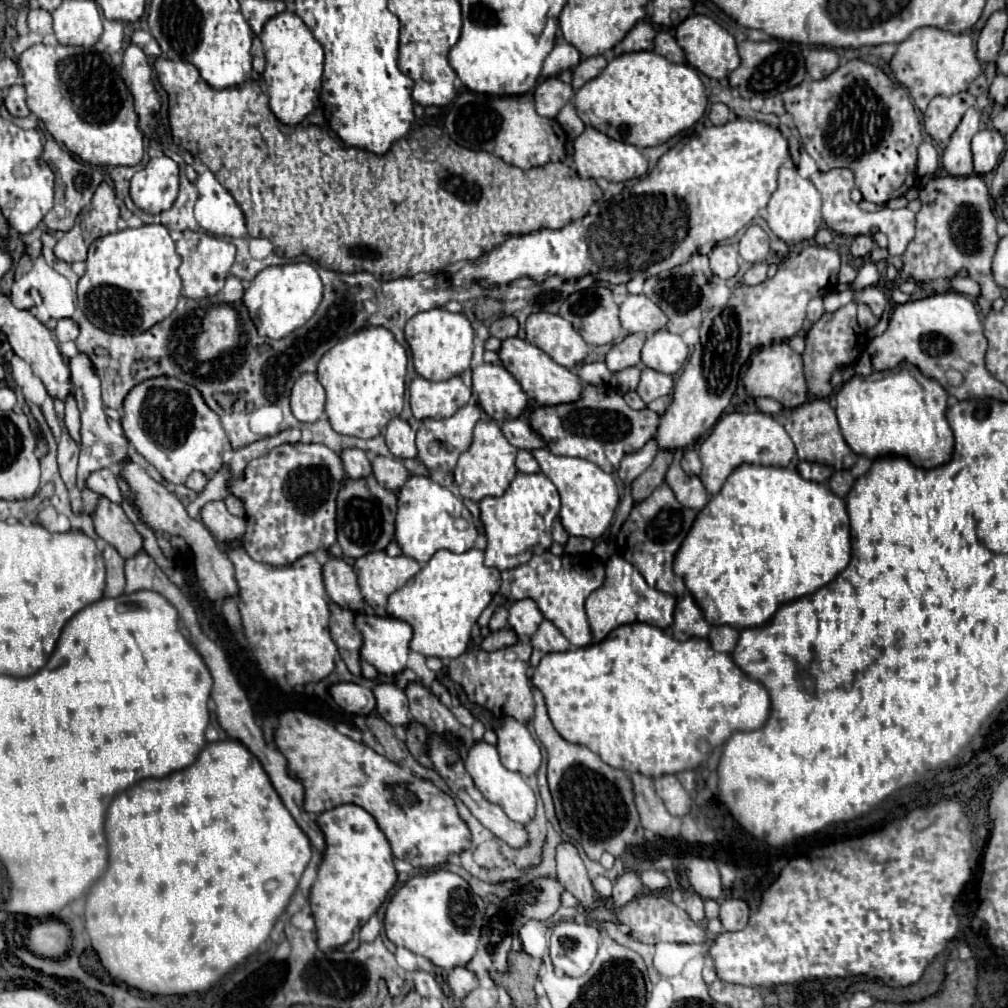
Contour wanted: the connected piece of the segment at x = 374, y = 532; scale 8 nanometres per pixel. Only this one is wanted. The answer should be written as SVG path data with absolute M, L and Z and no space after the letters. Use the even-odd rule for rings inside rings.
M374 477L366 479L346 479L342 491L338 493L338 545L342 553L358 559L372 551L384 551L394 539L394 519L398 511L398 499L390 489L378 485Z

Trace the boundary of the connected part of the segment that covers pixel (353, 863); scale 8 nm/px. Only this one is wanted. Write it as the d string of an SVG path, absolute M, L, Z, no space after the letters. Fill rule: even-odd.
M352 803L334 807L320 813L316 823L324 833L326 849L316 883L310 889L310 907L316 919L318 947L322 951L332 951L348 943L354 929L366 923L384 903L396 883L396 869L384 833L378 829L374 817L362 807Z

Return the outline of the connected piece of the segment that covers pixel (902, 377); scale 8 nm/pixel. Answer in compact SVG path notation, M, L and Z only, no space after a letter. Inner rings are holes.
M900 363L888 371L874 371L868 377L854 375L836 395L836 417L844 441L856 455L880 459L888 455L918 459L932 453L944 453L954 447L948 425L948 391L912 365Z

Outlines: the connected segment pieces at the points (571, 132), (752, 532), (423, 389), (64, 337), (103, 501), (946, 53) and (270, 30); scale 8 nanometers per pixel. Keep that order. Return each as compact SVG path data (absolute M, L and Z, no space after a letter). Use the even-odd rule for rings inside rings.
M572 103L564 105L564 109L560 109L560 113L556 115L556 121L562 125L562 129L568 133L568 137L578 137L584 131L584 123L576 115L576 109Z
M744 463L728 477L728 481L724 483L722 491L718 495L714 495L708 501L708 505L700 511L700 515L696 517L688 537L684 539L682 547L676 553L674 573L684 579L686 588L694 595L696 603L702 607L704 617L706 617L706 621L710 625L718 625L718 621L720 621L722 625L730 625L730 627L736 627L736 629L748 629L748 627L764 625L764 621L770 621L772 613L776 613L776 609L780 605L784 605L784 601L790 603L790 601L794 601L798 597L810 595L816 589L824 587L826 583L830 583L848 565L848 561L851 559L851 551L850 521L846 503L842 497L834 495L826 485L802 479L798 475L797 470L782 467L762 467L762 465L748 465L748 463Z
M416 377L410 383L410 407L416 419L450 417L456 413L456 409L470 401L470 395L470 389L462 383L460 377L438 383Z
M60 319L58 325L56 325L56 339L60 343L66 343L66 341L74 341L76 337L80 335L80 327L74 319Z
M100 497L92 519L96 533L114 549L118 549L122 557L134 557L142 549L142 537L128 521L120 505L112 507L112 503L106 497Z
M938 27L916 29L906 41L902 41L890 61L890 69L898 83L908 87L920 111L926 111L930 99L936 95L956 95L960 91L966 91L970 83L982 73L972 37L966 33L956 35Z
M284 11L272 17L258 37L266 59L262 77L268 87L270 109L284 125L298 125L308 113L314 111L320 99L324 67L322 45L314 39L304 21L292 11Z

